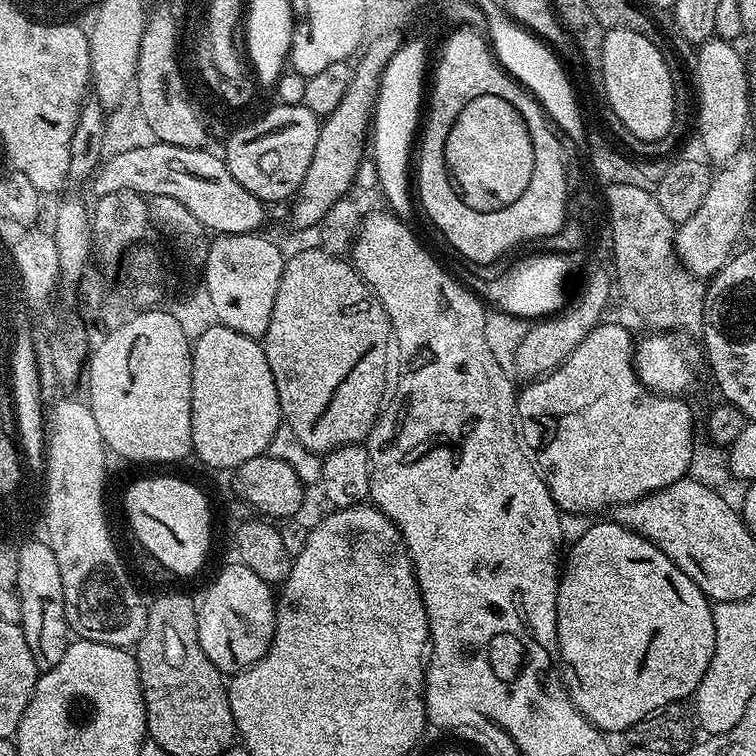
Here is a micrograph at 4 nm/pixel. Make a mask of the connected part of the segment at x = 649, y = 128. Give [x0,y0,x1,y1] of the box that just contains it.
[598,29,675,144]

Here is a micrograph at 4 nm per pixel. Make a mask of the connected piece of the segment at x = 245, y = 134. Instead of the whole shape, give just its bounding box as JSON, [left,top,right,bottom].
[222,103,322,202]

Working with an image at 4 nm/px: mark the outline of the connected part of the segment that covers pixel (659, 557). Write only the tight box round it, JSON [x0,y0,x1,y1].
[556,523,714,734]

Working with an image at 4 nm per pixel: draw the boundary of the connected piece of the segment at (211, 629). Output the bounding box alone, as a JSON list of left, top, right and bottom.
[196,562,277,674]

